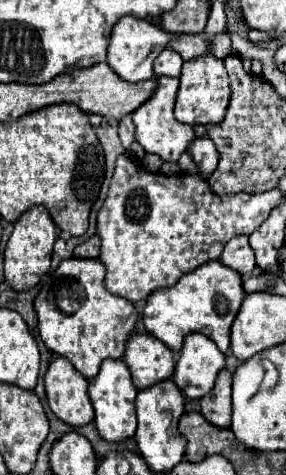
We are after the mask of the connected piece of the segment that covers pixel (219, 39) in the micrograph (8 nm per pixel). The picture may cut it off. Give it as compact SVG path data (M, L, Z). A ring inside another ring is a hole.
M217 34L209 42L211 42L209 54L213 54L215 58L223 60L223 58L227 58L231 54L231 40L229 40L227 34Z

